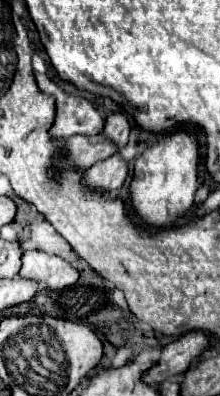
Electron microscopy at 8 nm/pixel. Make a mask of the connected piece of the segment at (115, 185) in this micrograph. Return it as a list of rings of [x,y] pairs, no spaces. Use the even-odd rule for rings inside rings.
[[[115,153],[109,159],[89,167],[83,175],[85,175],[85,183],[93,185],[93,189],[115,193],[129,175],[129,163],[119,153]]]

